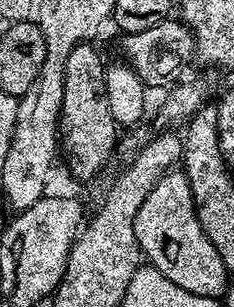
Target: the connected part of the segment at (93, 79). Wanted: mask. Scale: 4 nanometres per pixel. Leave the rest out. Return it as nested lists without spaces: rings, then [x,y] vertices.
[[[85,42],[74,46],[66,58],[64,71],[64,93],[60,107],[58,140],[62,145],[62,156],[68,159],[68,168],[76,180],[92,180],[108,164],[116,148],[118,125],[110,114],[106,102],[106,60],[100,57],[95,43]]]

